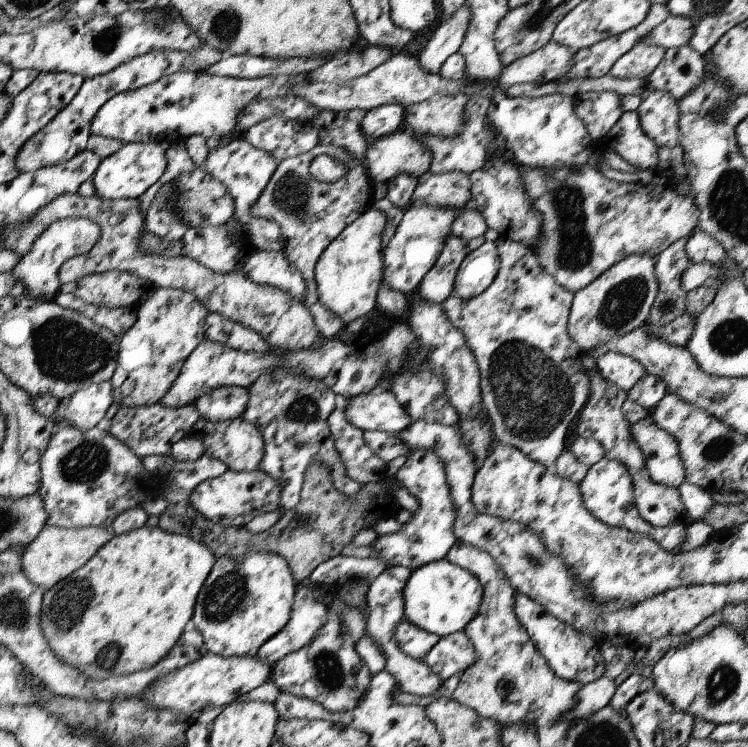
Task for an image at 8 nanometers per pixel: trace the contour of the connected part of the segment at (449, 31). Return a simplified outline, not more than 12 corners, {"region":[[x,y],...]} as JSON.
{"region":[[464,2],[441,20],[416,56],[424,72],[439,74],[459,52],[472,10]]}

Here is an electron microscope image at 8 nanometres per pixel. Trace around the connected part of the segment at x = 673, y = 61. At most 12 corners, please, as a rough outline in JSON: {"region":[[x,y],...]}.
{"region":[[689,45],[665,50],[648,91],[682,100],[704,80],[703,55]]}

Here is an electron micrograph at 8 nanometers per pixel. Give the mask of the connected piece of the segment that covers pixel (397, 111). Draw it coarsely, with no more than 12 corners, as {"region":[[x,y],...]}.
{"region":[[393,103],[368,111],[360,123],[368,139],[403,129],[404,109]]}

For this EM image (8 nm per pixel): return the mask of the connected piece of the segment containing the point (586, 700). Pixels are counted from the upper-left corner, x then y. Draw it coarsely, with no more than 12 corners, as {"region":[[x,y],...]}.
{"region":[[598,677],[576,694],[562,720],[588,718],[612,700],[614,680]]}

